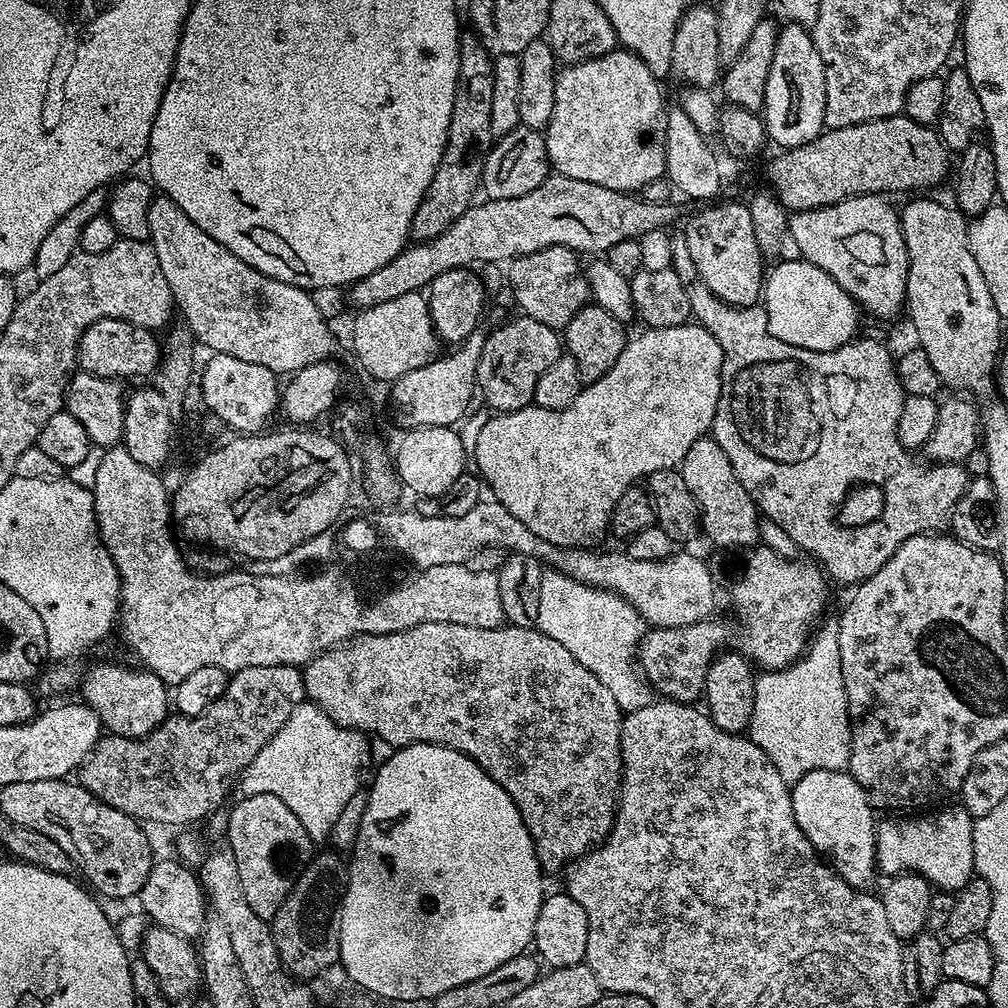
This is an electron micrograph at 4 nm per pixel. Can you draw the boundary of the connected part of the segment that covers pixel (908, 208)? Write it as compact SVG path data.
M912 200L900 212L908 255L906 316L912 319L912 328L916 331L915 343L926 350L926 358L930 358L930 366L934 366L941 385L948 387L949 384L952 390L973 392L968 393L973 397L984 396L994 388L994 373L1002 352L1002 317L994 306L994 298L990 298L990 286L986 286L986 278L982 278L982 270L978 270L974 254L970 254L969 221L959 208L948 204L939 204L936 200Z

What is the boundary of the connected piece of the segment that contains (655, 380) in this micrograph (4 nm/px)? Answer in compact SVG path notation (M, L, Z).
M689 322L682 326L670 326L669 328L648 328L641 336L636 336L633 340L631 337L625 343L622 354L618 354L618 362L614 362L614 366L610 366L610 370L606 374L602 374L602 378L598 378L592 384L583 385L578 398L574 398L574 402L570 402L570 406L566 406L562 410L546 410L529 406L522 410L489 415L488 421L482 427L482 432L478 437L474 453L475 471L487 487L488 484L492 487L491 495L494 499L502 506L506 506L506 510L510 510L510 514L514 514L514 518L518 518L518 522L522 522L522 526L534 530L534 534L538 534L538 538L556 544L559 548L586 548L595 545L595 540L602 539L604 532L606 534L609 531L612 510L622 494L629 487L643 481L658 470L676 468L680 459L686 454L686 450L690 450L690 446L694 446L694 442L711 429L720 397L720 375L723 361L722 346L718 346L714 334L707 332L699 323Z

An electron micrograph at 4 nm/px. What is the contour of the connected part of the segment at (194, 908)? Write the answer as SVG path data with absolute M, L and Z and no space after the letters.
M157 859L153 863L138 897L138 903L141 904L139 907L153 925L173 931L180 936L196 938L203 933L204 925L210 916L206 892L201 885L199 875L193 869L191 872L188 869L191 867L187 863L176 860Z

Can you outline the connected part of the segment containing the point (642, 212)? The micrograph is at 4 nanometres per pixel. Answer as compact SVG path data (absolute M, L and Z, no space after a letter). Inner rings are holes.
M549 174L542 182L542 186L538 186L538 190L530 190L530 194L522 194L522 198L502 198L501 200L484 198L481 201L481 204L480 201L473 203L472 207L462 214L462 218L458 218L458 222L454 222L445 232L438 234L438 238L427 242L416 242L405 247L404 251L396 255L393 260L386 262L386 266L374 270L374 274L355 280L347 289L348 300L353 304L353 309L378 306L381 302L402 298L402 294L427 289L432 280L438 278L438 274L446 274L446 270L455 268L476 266L472 264L478 263L479 260L484 264L492 264L495 260L511 262L517 256L534 254L550 246L566 246L577 254L585 254L584 252L604 254L610 246L614 246L614 242L639 240L642 234L659 228L667 229L668 224L676 220L675 203L645 200L630 192L610 190L606 186L594 186L594 182L582 182L578 178L559 174Z

